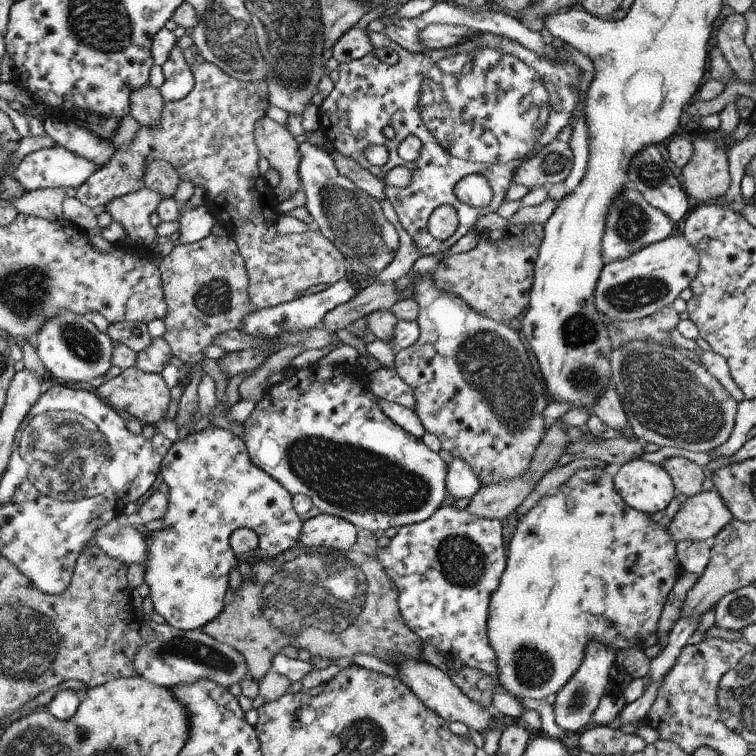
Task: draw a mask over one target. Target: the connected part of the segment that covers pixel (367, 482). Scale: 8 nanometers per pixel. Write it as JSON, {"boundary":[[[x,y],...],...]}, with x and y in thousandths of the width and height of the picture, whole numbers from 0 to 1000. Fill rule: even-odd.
{"boundary":[[[418,479],[407,485],[384,485],[376,495],[376,503],[360,508],[349,522],[349,526],[337,534],[339,540],[328,550],[323,561],[325,594],[333,614],[349,622],[360,630],[384,655],[407,656],[425,679],[440,681],[468,693],[474,701],[487,701],[496,705],[499,701],[512,702],[515,698],[534,697],[563,689],[583,672],[585,664],[590,661],[589,634],[593,618],[582,601],[571,598],[557,581],[549,579],[528,566],[516,553],[505,545],[500,537],[500,526],[489,517],[488,508],[481,503],[474,503],[462,497],[447,484],[439,481],[422,481]]]}

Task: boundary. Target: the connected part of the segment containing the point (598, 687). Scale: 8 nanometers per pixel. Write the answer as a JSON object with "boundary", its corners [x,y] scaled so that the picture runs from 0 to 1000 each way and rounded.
{"boundary":[[[778,849],[775,864],[767,884],[761,894],[751,899],[750,905],[733,919],[729,926],[731,931],[735,959],[746,968],[770,971],[783,958],[786,942],[798,929],[799,915],[803,914],[807,886],[813,880],[815,862],[794,849]]]}

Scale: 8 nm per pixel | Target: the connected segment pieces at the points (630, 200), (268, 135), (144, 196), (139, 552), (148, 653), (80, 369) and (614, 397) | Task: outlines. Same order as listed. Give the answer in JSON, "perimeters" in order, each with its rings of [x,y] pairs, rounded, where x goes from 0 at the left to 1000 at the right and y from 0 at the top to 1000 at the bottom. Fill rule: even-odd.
{"perimeters":[[[[829,246],[825,251],[820,251],[820,257],[812,262],[812,270],[804,278],[802,302],[796,315],[799,351],[815,344],[825,344],[860,323],[880,317],[889,311],[893,299],[894,295],[889,294],[889,288],[884,288],[878,280],[857,270],[844,251]]],[[[347,155],[336,172],[343,205],[354,210],[357,221],[370,230],[370,243],[361,251],[368,267],[381,265],[398,249],[394,220],[397,220],[397,193],[377,167],[364,159]]],[[[190,249],[143,267],[135,280],[143,280],[177,321],[196,325],[209,312],[201,291],[214,262],[212,257]]],[[[161,679],[127,704],[124,717],[143,735],[167,749],[188,746],[193,750],[196,720],[190,712],[192,709],[172,693],[168,683]]],[[[200,824],[200,827],[206,837],[204,848],[187,853],[176,872],[176,881],[183,896],[225,911],[239,906],[254,906],[266,898],[303,911],[304,907],[319,903],[328,896],[323,868],[307,854],[279,844],[266,832],[241,835],[229,831],[222,824]]],[[[85,410],[78,418],[71,418],[58,426],[58,431],[44,448],[48,468],[58,484],[81,505],[116,505],[136,499],[148,484],[146,474],[152,464],[152,456],[147,447],[132,439],[120,426],[119,419],[106,418],[98,413]]],[[[802,511],[799,513],[799,521],[786,532],[783,544],[784,549],[790,550],[799,561],[819,573],[832,561],[821,528],[811,512]]]]}

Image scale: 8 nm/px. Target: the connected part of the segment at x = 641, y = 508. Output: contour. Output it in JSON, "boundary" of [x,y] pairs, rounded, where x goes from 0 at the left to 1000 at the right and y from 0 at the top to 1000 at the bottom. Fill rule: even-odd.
{"boundary":[[[848,607],[811,620],[811,640],[831,671],[857,681],[880,675],[896,653],[876,615]]]}

